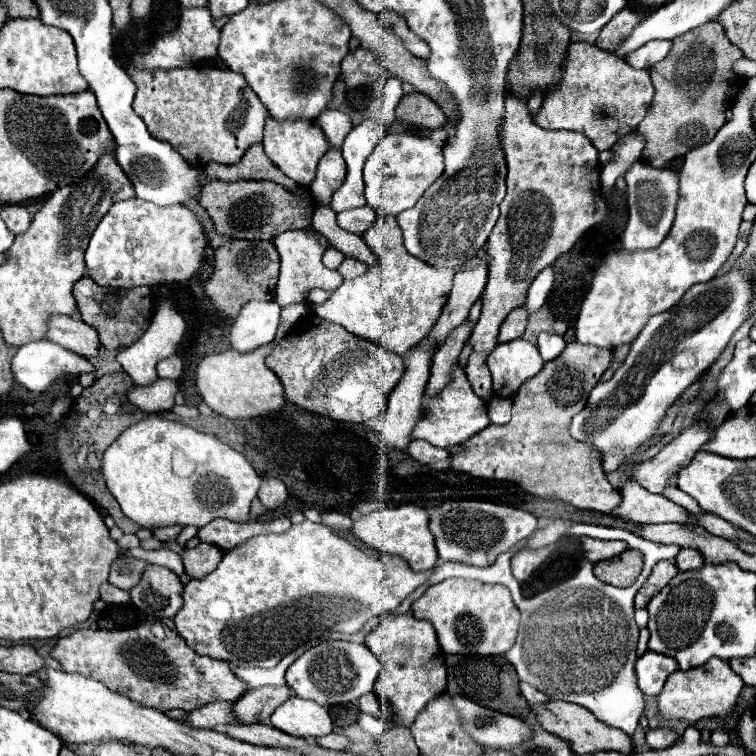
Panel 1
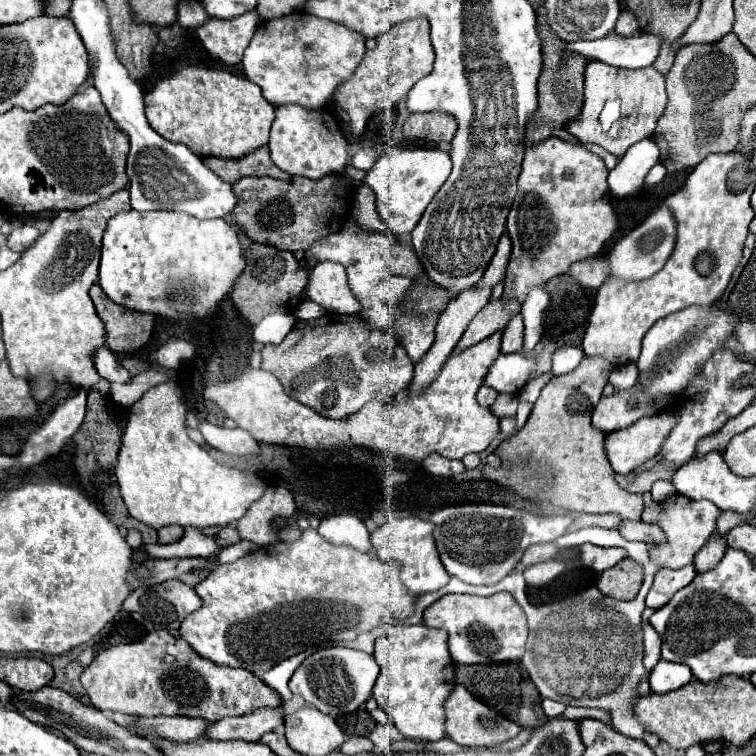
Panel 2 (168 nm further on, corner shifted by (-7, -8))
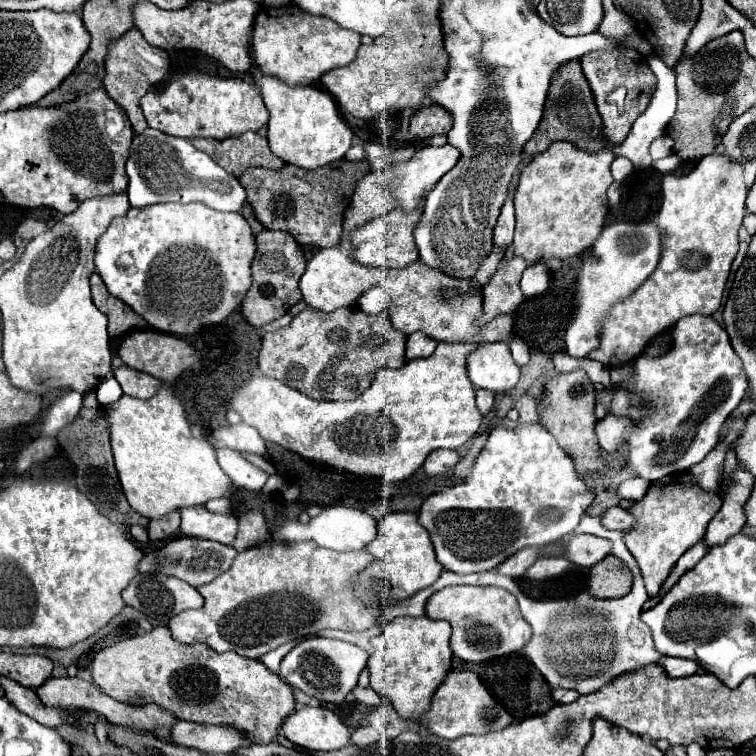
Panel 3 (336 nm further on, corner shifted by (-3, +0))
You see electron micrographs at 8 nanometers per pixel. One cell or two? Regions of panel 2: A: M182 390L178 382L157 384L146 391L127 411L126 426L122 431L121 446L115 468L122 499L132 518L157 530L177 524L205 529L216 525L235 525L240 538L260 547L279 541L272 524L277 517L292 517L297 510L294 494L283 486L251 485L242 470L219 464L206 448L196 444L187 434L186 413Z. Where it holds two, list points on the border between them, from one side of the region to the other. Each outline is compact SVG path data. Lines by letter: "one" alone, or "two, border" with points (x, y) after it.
A: two, border (265, 486), (262, 495), (244, 512), (235, 524)

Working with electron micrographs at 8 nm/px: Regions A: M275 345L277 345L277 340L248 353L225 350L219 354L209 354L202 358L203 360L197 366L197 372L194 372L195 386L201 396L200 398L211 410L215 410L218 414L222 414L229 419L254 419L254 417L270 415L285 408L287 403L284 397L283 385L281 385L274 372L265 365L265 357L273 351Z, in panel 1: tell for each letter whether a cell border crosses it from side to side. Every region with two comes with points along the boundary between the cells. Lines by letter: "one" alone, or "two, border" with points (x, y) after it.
A: one

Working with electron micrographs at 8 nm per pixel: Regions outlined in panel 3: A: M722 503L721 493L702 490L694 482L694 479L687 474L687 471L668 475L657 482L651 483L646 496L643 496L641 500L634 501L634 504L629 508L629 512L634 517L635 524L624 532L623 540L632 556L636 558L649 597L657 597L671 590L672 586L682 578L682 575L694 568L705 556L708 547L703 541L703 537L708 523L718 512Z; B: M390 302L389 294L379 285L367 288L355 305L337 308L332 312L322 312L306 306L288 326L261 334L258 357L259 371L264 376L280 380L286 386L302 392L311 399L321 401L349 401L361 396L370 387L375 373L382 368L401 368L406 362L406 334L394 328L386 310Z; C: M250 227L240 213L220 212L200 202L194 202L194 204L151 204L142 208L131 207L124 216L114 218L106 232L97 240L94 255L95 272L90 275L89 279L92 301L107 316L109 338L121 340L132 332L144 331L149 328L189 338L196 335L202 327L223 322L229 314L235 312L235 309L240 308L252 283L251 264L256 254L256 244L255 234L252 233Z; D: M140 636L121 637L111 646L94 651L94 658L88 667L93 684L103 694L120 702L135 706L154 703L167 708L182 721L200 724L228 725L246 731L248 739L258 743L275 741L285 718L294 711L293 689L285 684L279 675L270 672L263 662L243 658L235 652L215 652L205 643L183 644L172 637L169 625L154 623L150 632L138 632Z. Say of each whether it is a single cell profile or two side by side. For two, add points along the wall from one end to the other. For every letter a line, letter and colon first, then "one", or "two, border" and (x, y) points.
A: two, border (702, 541), (699, 540), (692, 545), (675, 562), (659, 588), (658, 592), (660, 594)
B: two, border (356, 303), (367, 313), (375, 314), (381, 312)
C: two, border (96, 270), (105, 287), (115, 297), (121, 299), (143, 317), (150, 327)
D: one

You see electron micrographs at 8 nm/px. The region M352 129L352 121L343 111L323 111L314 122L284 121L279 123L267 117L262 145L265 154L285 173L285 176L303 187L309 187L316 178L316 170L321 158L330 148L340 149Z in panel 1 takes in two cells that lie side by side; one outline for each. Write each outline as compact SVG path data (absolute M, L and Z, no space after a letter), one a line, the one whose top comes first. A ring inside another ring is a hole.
M323 111L316 119L316 123L321 127L330 148L340 149L347 134L353 129L350 117L343 111Z
M267 117L264 126L262 145L265 154L285 173L285 176L303 187L309 187L313 183L319 161L330 149L321 127L317 125L316 121L284 121L279 123L270 117Z

